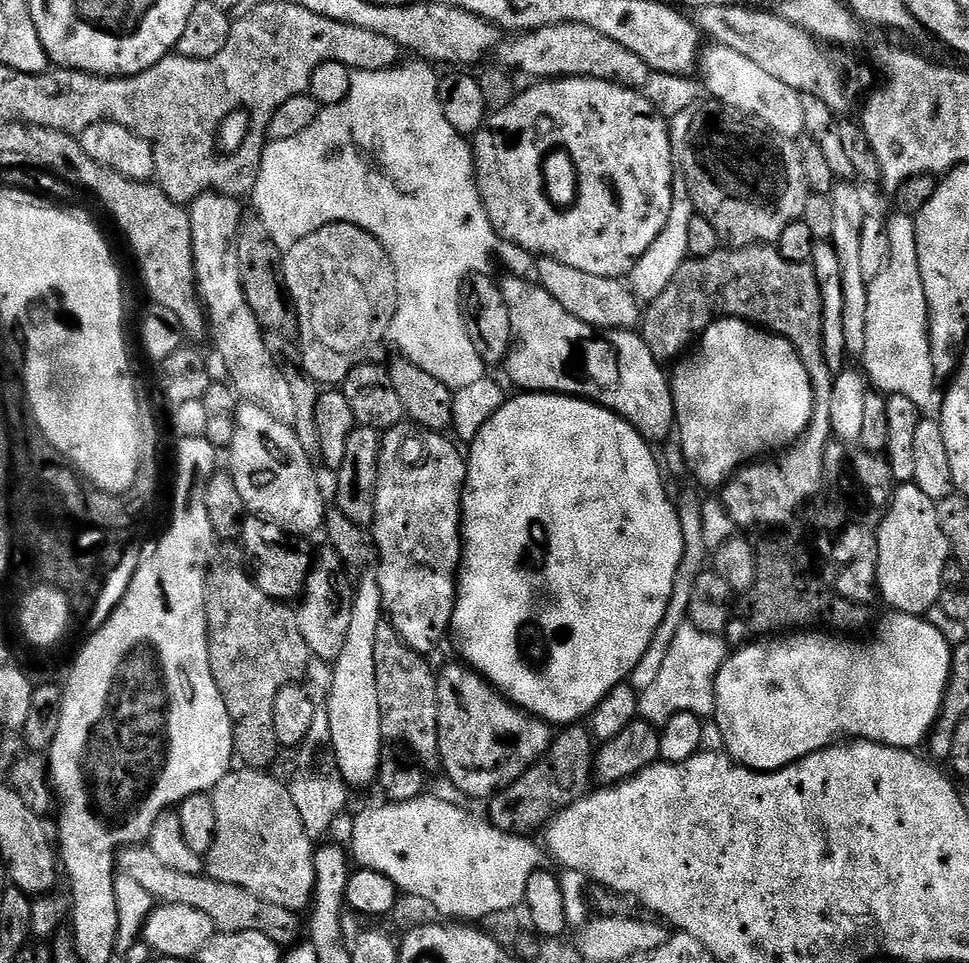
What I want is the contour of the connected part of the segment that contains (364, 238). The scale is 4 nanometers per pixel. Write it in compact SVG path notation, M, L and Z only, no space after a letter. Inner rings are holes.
M327 224L326 226L322 226L322 230L318 230L314 234L306 234L306 238L302 238L298 242L294 242L294 246L290 246L282 256L282 283L288 293L288 299L296 313L296 322L298 325L298 345L299 345L299 355L298 360L304 363L304 370L302 366L302 372L305 372L306 375L309 376L312 380L317 380L318 383L324 384L320 386L340 386L343 385L344 379L346 378L346 374L350 374L350 370L356 364L365 363L368 351L371 350L372 347L375 346L376 343L379 342L380 339L385 339L388 336L388 327L392 324L392 319L394 318L394 314L396 313L396 303L398 302L398 286L396 285L396 271L394 270L394 266L392 265L392 259L388 257L386 250L383 248L378 241L376 241L370 233L366 230L362 230L358 226L354 226L353 224Z

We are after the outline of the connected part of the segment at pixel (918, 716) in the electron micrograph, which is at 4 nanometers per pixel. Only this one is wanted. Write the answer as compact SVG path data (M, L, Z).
M895 610L889 611L887 614L889 616L876 628L876 641L872 645L863 644L860 638L845 638L843 635L829 634L824 630L800 630L795 634L784 634L779 638L764 638L759 642L749 642L737 647L725 660L716 676L714 720L721 727L727 755L731 756L737 764L753 768L755 772L776 772L818 750L831 748L837 742L872 740L875 744L885 744L891 748L919 749L919 744L921 747L927 741L928 734L938 718L940 707L944 701L944 691L948 685L948 675L952 665L953 645L949 644L942 633L924 616L908 616L905 612Z

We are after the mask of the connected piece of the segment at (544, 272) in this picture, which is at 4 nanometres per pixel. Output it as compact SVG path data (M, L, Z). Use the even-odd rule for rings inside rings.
M549 256L539 257L536 261L538 282L566 310L566 314L574 314L574 318L582 318L595 328L622 328L632 330L641 323L642 304L632 294L627 283L610 278L598 278L594 274L582 274L582 270L574 270L574 266L565 266Z

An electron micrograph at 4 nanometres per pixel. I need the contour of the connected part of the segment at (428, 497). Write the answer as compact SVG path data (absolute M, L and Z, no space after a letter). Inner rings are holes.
M401 422L396 427L387 429L380 442L380 465L378 466L378 482L376 483L376 519L370 525L370 536L374 541L375 551L376 548L380 551L380 569L375 569L374 575L382 590L382 602L384 603L387 623L394 626L394 630L403 638L408 647L421 654L429 654L428 652L434 651L439 646L440 639L444 635L446 637L449 635L452 627L452 615L456 609L458 573L462 567L462 513L460 504L464 501L464 483L468 477L468 466L465 453L459 452L447 440L448 438L447 435L422 428L419 424Z

